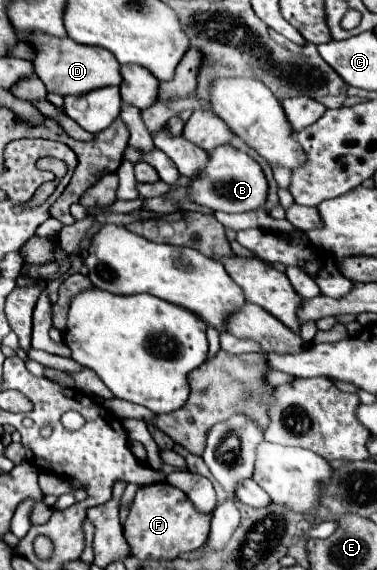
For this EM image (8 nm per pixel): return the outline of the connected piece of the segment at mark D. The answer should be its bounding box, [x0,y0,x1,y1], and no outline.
[16,31,122,97]

